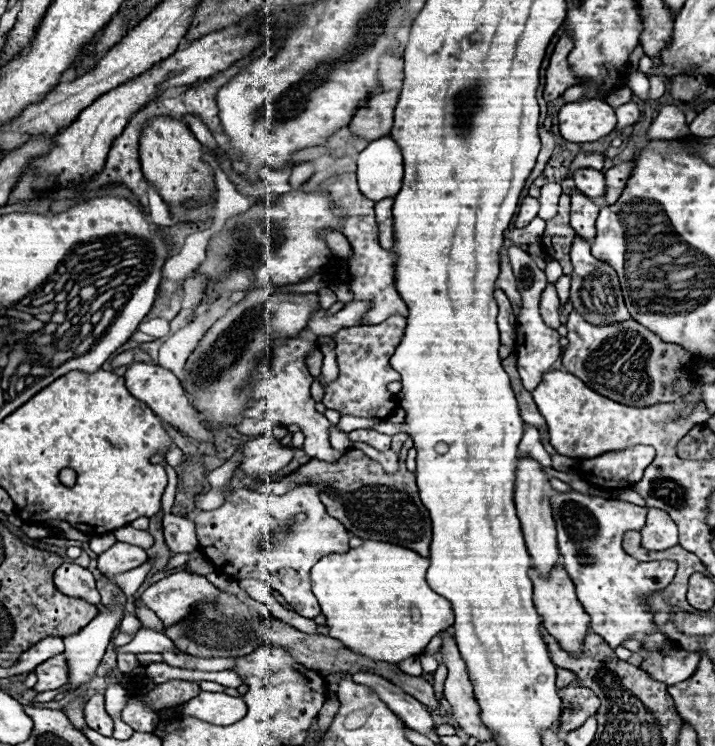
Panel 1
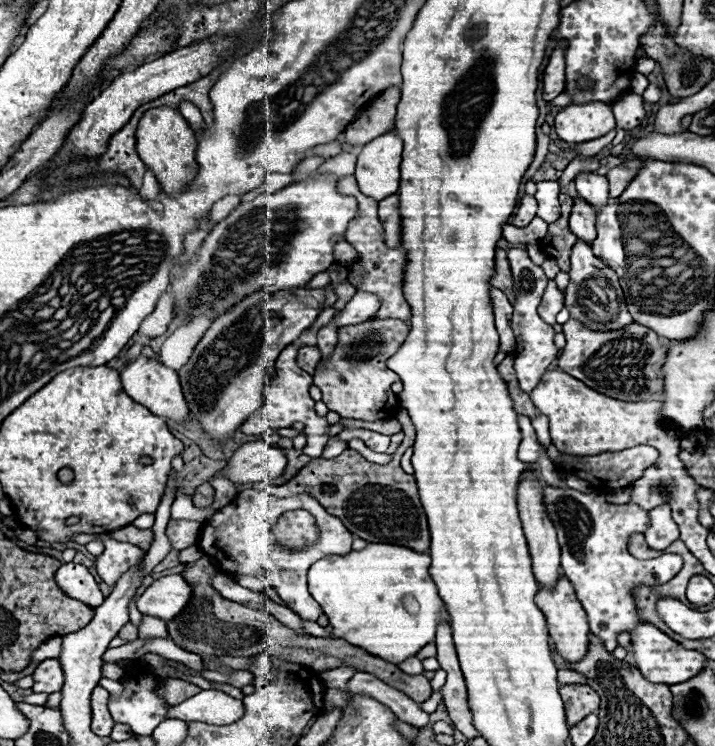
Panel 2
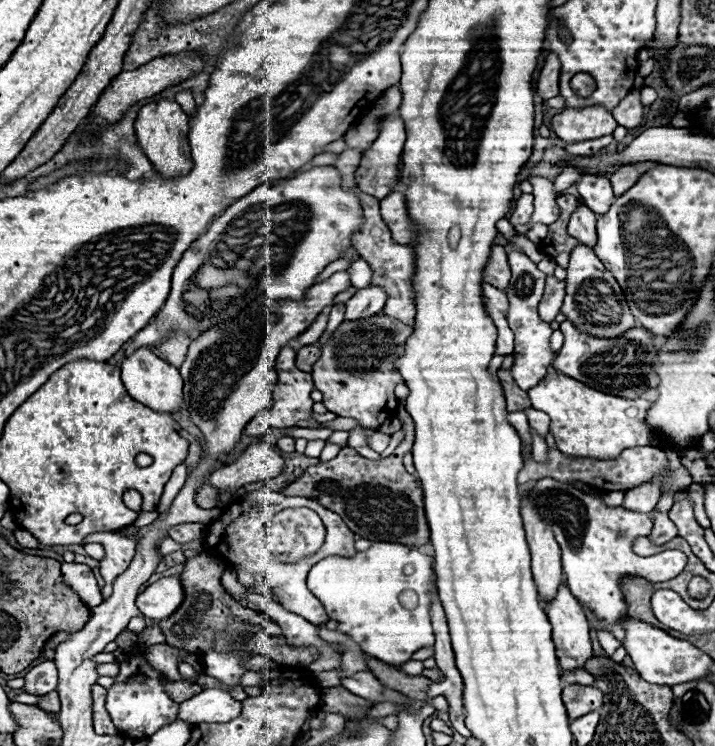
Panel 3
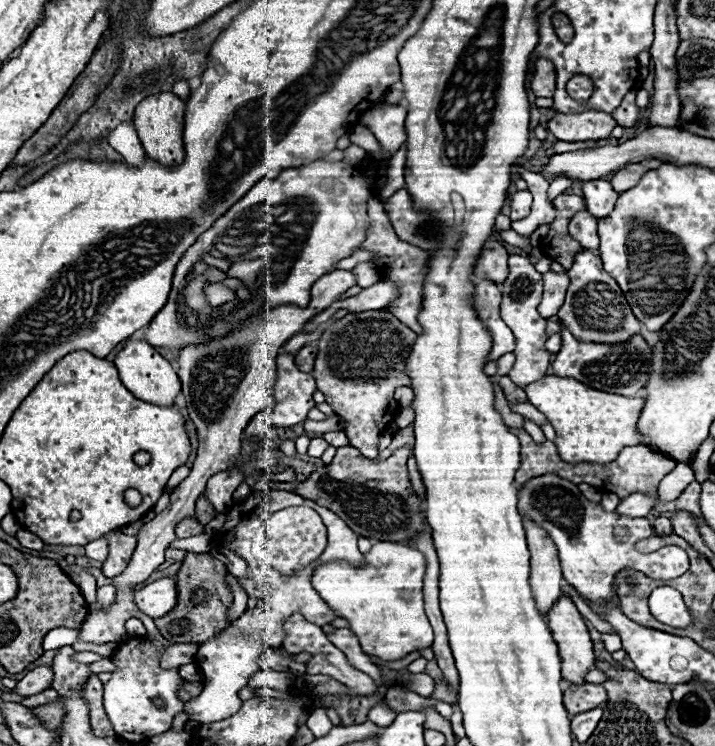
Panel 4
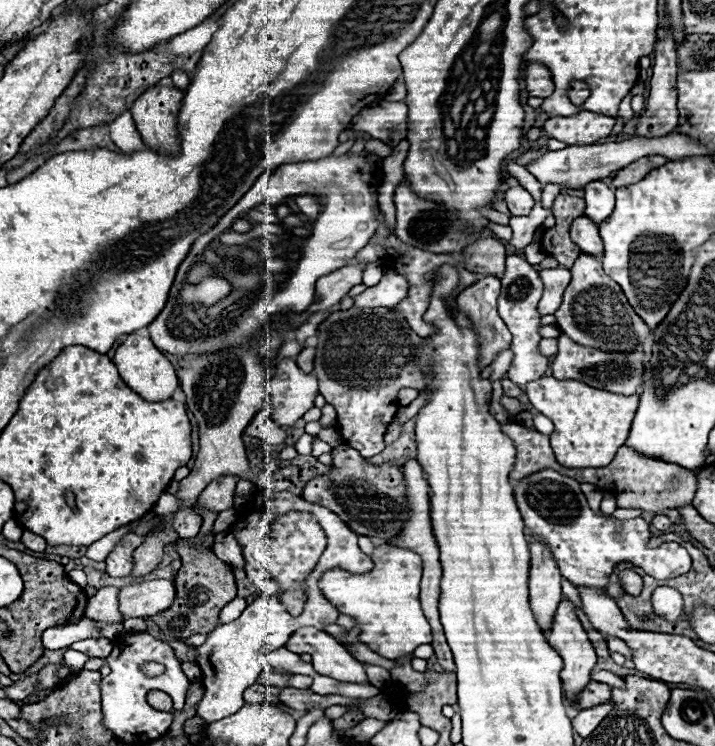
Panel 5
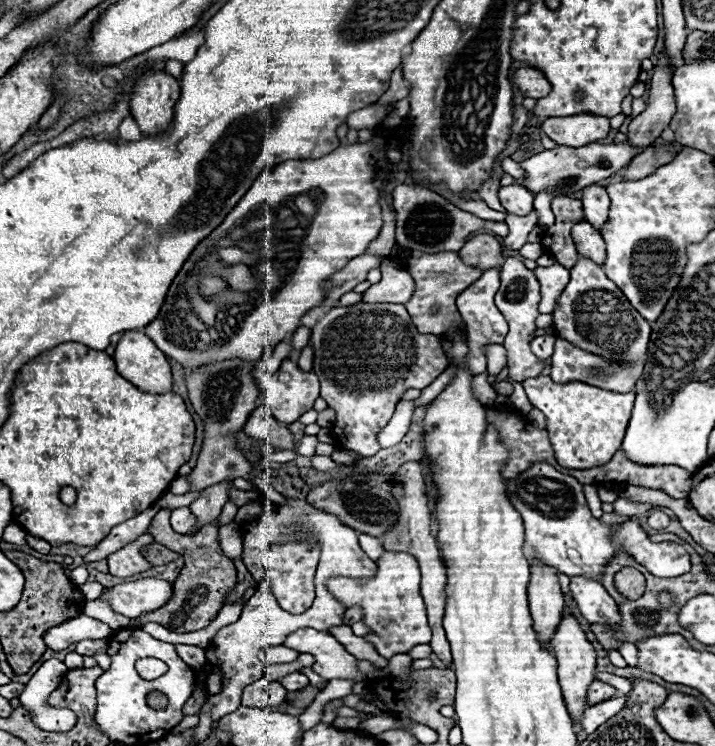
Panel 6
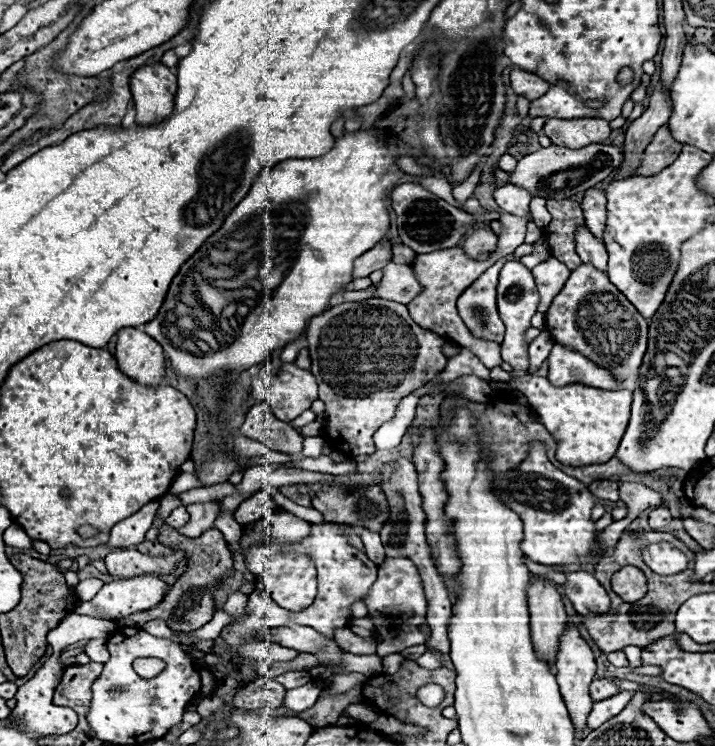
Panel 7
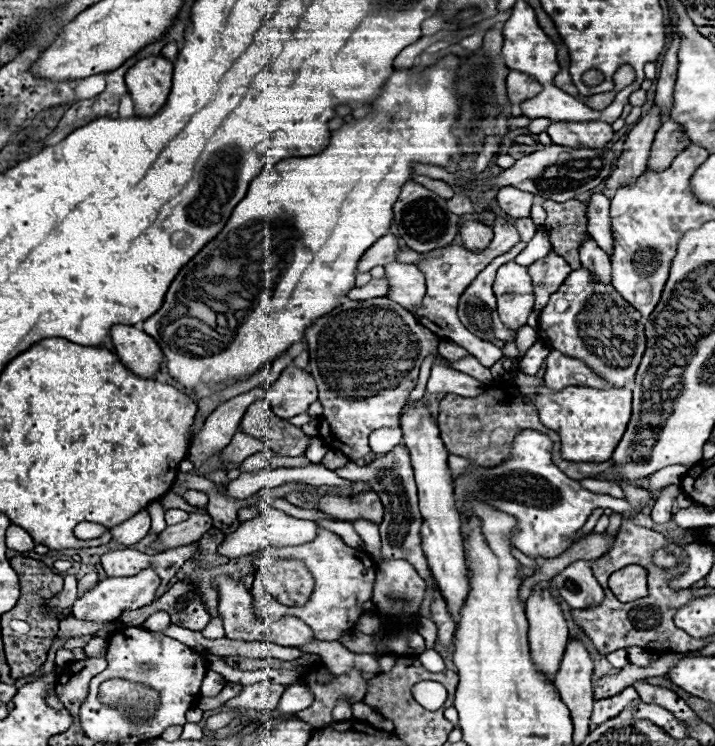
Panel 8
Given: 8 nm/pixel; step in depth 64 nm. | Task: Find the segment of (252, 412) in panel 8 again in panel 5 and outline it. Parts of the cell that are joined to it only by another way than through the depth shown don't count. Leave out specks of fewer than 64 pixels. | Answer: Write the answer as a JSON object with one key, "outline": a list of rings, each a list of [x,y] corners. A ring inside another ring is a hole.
{"outline":[[[264,406],[254,418],[252,422],[246,426],[246,434],[252,438],[260,438],[272,446],[284,446],[288,434],[272,420],[270,416],[270,406]]]}

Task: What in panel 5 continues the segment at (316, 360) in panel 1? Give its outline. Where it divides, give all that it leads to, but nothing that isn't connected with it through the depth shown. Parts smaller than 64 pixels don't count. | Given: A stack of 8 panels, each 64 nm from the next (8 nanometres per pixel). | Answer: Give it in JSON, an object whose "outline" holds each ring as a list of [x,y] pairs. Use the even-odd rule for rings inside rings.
{"outline":[[[306,346],[302,348],[302,352],[298,354],[298,366],[304,370],[304,372],[312,372],[312,366],[314,366],[314,348]]]}

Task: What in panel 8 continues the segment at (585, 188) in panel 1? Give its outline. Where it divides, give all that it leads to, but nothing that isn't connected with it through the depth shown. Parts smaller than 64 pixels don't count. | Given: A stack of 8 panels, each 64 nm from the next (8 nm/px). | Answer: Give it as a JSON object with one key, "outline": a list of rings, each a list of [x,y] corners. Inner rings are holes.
{"outline":[[[592,194],[586,216],[588,216],[588,234],[608,256],[612,256],[614,236],[610,222],[610,198],[606,194]]]}

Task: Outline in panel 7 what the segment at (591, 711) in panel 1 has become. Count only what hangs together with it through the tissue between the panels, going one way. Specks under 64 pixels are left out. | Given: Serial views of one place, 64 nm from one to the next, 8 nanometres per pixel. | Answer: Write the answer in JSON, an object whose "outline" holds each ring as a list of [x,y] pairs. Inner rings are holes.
{"outline":[[[598,678],[598,680],[594,680],[590,684],[590,696],[592,696],[594,702],[604,700],[604,698],[610,698],[610,696],[614,696],[618,692],[620,692],[618,684],[612,682],[612,680],[608,680],[608,678]]]}

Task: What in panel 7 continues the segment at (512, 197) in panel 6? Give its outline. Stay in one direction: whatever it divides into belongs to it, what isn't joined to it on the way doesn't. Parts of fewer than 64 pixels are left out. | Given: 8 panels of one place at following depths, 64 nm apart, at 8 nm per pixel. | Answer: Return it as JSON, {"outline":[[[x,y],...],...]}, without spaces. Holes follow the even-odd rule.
{"outline":[[[504,184],[500,188],[496,188],[494,198],[498,202],[498,206],[502,208],[502,212],[514,214],[514,216],[528,216],[530,214],[530,200],[532,194],[524,188],[518,188],[514,184]]]}

